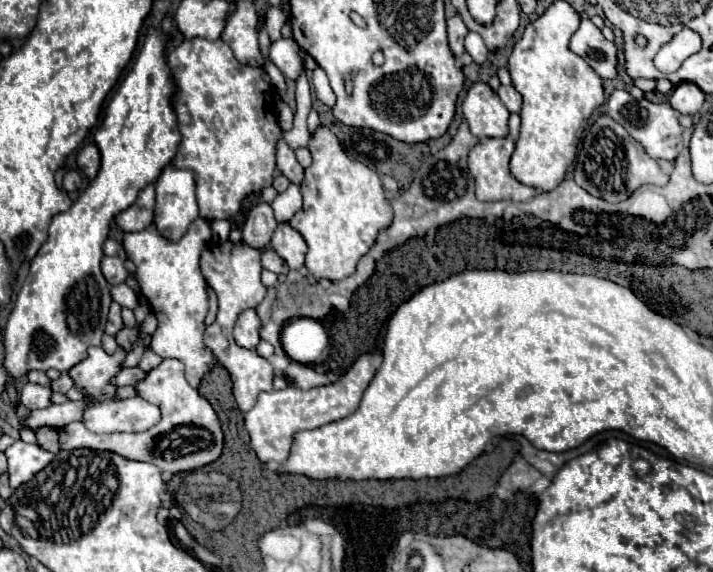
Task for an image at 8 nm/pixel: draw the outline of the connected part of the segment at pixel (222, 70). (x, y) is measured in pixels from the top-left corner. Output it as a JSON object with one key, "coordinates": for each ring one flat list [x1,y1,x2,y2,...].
{"coordinates":[[205,38,183,40,169,52,167,60,179,88,173,106,183,136,173,166,195,172,201,216,229,220,239,212,247,194,261,192,273,180,275,144,283,132,267,94,273,92,271,84,263,80,263,68,239,64,221,38,213,42]]}

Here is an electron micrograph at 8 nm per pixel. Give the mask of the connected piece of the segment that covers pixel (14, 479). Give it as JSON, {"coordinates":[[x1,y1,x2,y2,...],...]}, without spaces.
{"coordinates":[[23,440,13,442,5,456,9,460,9,484,11,488,21,486,25,480,31,480,49,460,53,460,53,454,43,450,37,444,25,444]]}

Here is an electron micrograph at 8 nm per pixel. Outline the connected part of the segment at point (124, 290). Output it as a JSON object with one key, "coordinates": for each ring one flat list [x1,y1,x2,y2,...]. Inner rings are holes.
{"coordinates":[[117,284,117,286,113,286,111,288,111,296,113,296,113,300,117,302,117,304,121,304,121,306,125,306,125,308,135,308,137,306,137,296,135,296,135,292,127,286,127,284]]}

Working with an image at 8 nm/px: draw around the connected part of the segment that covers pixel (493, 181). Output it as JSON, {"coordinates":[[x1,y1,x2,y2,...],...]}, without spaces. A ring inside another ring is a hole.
{"coordinates":[[481,138,479,144,471,148,471,152,469,152,469,170,473,172,473,178,475,178,477,200,483,200,483,202,495,202,495,200,529,202,529,200,535,198,535,194,537,194,535,188,525,186,525,184,517,182,511,176,509,160,511,160,513,148,515,148,515,142,511,138]]}

